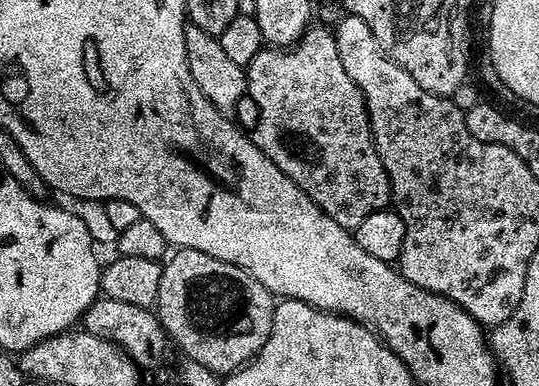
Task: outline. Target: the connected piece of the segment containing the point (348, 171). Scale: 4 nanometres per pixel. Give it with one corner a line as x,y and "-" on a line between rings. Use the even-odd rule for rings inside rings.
308,27
300,41
290,48
273,48
271,46
261,48
260,52
246,66
248,74
246,96
249,101
252,99
252,104
256,107
256,125
253,126
252,132
250,131
250,139
259,146
262,154
266,154
266,158
270,158
270,162
274,162
274,166
278,166
278,170
282,170
282,174
286,174
286,178
293,180
327,216
334,218
334,222
338,222
338,226
354,230
358,226
358,222
362,222
362,218
366,218
370,214
374,214
374,210
389,207
392,199
392,187
388,181
386,170
382,166
382,158
376,153
376,147
372,141
372,131
362,90
354,82
354,78
350,78
350,74
346,74
346,70
342,67
342,58
338,58
336,33
331,27
316,27

